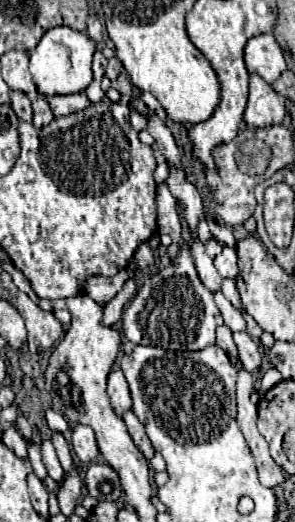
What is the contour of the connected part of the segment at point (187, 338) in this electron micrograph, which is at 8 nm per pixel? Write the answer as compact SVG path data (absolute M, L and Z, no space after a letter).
M181 215L181 227L183 227L183 239L185 245L179 251L177 259L171 263L171 267L161 269L157 275L149 277L145 281L133 301L123 311L123 333L125 337L135 345L153 345L173 351L199 351L207 345L215 343L215 329L223 323L221 313L213 301L213 293L205 289L201 279L197 277L191 253L189 253L189 241L191 233L187 223Z

